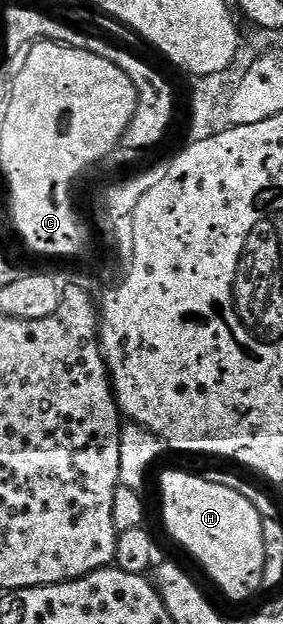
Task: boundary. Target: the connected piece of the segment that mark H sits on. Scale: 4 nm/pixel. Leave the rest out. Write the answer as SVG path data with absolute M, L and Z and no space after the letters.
M168 470L160 478L160 502L164 505L164 526L168 534L184 550L189 550L196 557L196 562L212 577L212 582L228 598L236 602L244 602L255 590L261 589L260 581L266 560L266 548L262 536L264 519L260 517L258 508L246 500L246 496L238 496L234 488L226 488L214 483L207 476L187 474L184 470Z

